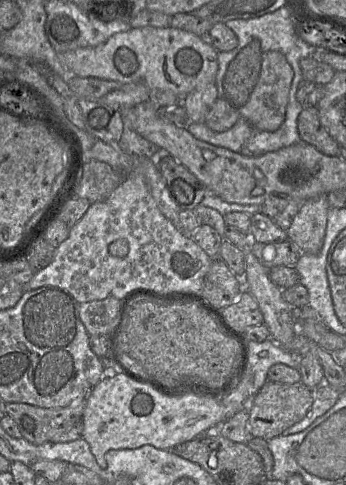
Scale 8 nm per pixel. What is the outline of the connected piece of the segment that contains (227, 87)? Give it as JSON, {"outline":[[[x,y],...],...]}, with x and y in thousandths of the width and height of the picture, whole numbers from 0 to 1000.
{"outline":[[[731,80],[659,132],[647,165],[647,202],[691,223],[720,204],[746,169],[757,132],[751,85]]]}

